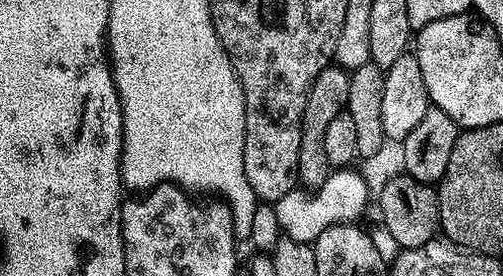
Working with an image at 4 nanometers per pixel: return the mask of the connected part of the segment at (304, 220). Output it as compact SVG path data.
M334 170L331 171L328 182L324 182L324 186L313 189L309 194L295 190L284 194L284 198L273 201L274 220L285 239L313 245L314 241L320 238L320 234L324 234L324 230L328 230L333 224L357 221L357 216L366 208L366 198L368 199L368 191L361 171Z

